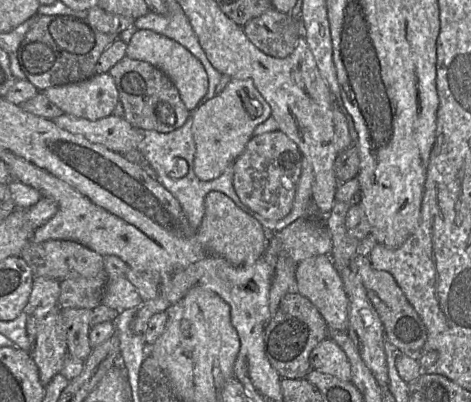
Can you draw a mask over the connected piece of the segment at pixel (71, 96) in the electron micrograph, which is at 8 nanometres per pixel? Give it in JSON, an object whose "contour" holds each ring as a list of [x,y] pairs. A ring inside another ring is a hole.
{"contour":[[[110,73],[95,74],[84,81],[51,87],[43,93],[64,114],[91,121],[111,116],[120,101]]]}

